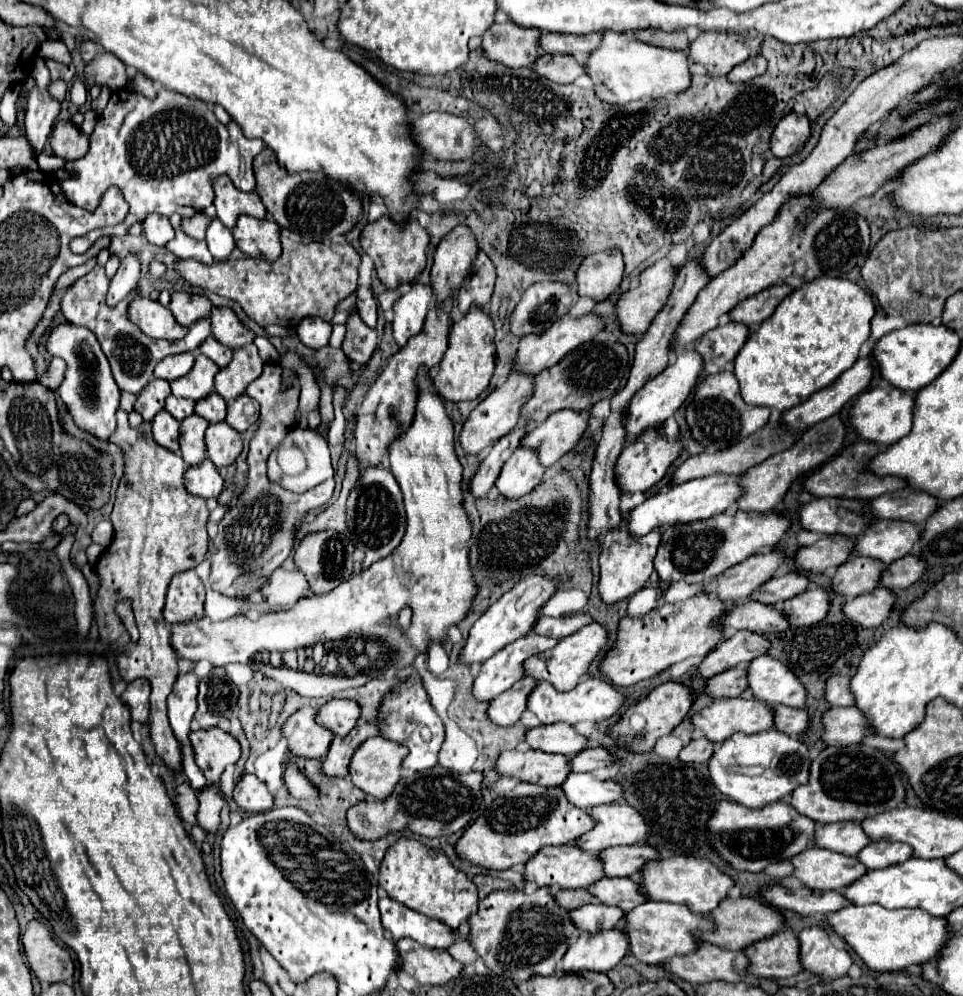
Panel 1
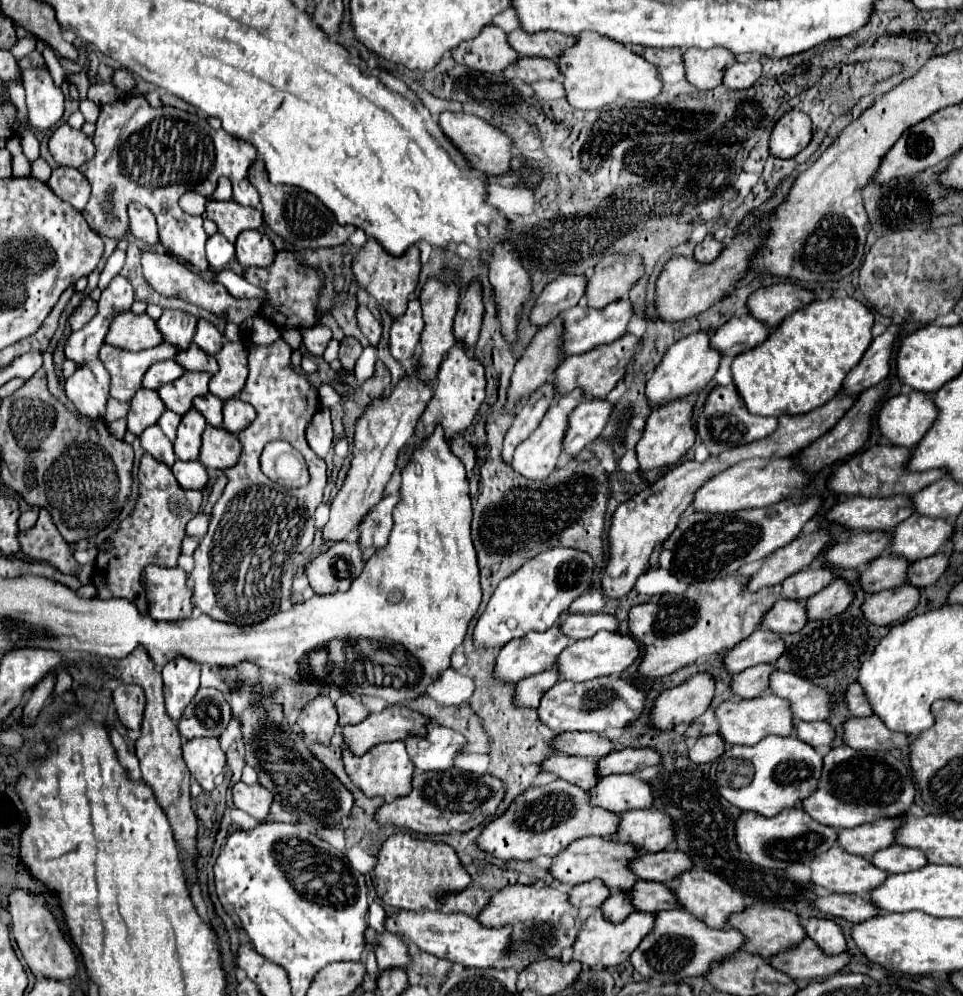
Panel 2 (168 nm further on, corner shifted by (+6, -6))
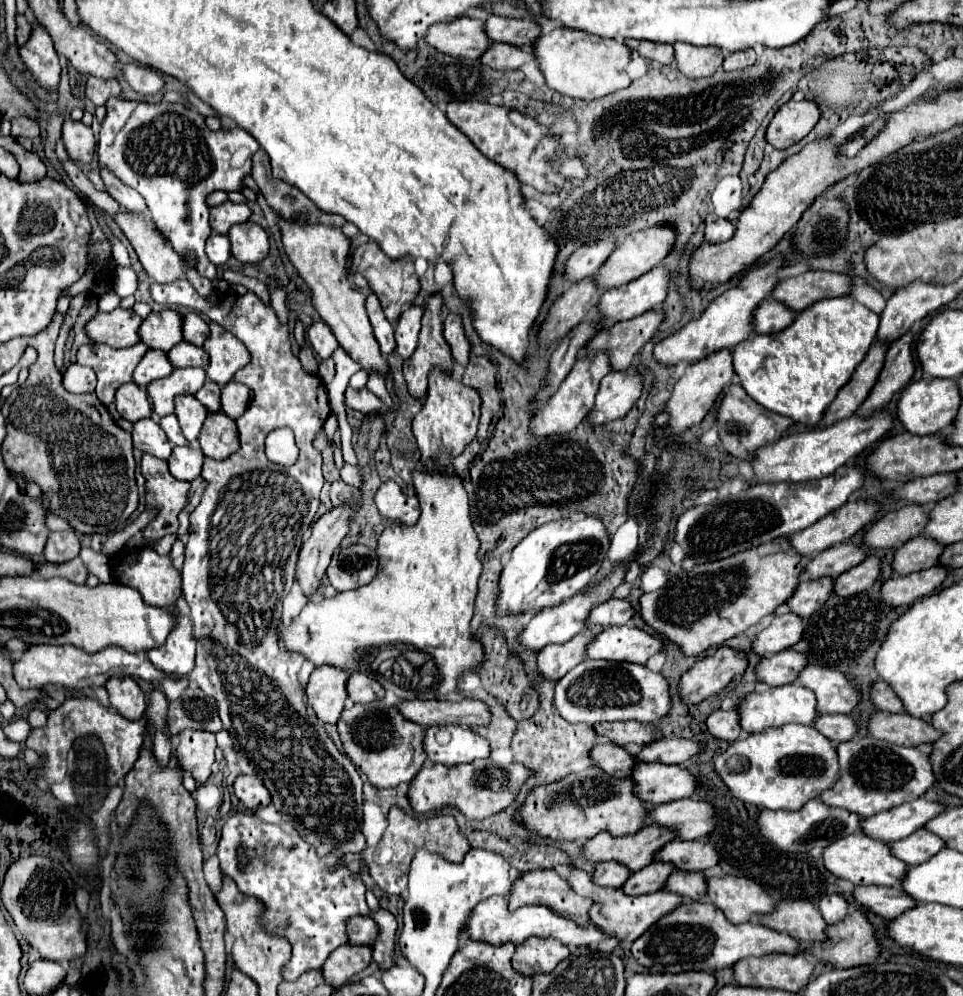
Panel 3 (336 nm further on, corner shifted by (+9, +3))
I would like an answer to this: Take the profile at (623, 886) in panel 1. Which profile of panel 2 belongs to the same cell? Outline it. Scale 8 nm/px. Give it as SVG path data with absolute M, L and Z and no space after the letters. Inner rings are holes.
M638 879L628 893L630 893L630 903L634 905L634 911L656 913L662 909L678 909L672 891L664 883Z

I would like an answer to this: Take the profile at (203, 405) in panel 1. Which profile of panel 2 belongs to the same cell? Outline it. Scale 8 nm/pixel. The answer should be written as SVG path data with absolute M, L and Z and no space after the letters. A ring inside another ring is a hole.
M208 393L204 397L196 397L194 409L198 409L210 425L214 425L214 427L222 425L222 401L218 397L214 397L212 393Z

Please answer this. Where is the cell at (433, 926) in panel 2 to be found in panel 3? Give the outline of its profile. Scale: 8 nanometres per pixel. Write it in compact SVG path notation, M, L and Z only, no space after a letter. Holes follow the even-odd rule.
M491 896L491 898L483 900L481 904L477 904L469 918L465 936L473 938L473 940L485 940L491 944L513 942L515 946L525 942L531 936L555 938L555 940L563 942L565 946L588 946L607 940L605 932L601 928L595 928L595 924L581 926L575 920L569 920L569 918L563 918L563 916L551 912L547 906L521 906L517 910L509 910L507 904L509 904L509 900L505 896Z

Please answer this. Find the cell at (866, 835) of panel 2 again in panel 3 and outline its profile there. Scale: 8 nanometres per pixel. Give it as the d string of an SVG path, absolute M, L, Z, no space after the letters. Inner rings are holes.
M927 798L911 800L911 804L903 804L899 808L891 808L887 812L879 812L867 820L863 820L863 832L877 840L897 842L923 828L929 820L939 816L945 810L943 802L931 802Z

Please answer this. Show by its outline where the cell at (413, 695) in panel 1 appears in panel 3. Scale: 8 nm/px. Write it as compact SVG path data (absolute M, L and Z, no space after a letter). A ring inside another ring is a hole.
M431 726L425 736L425 750L431 762L447 764L447 768L491 754L489 742L467 726Z

